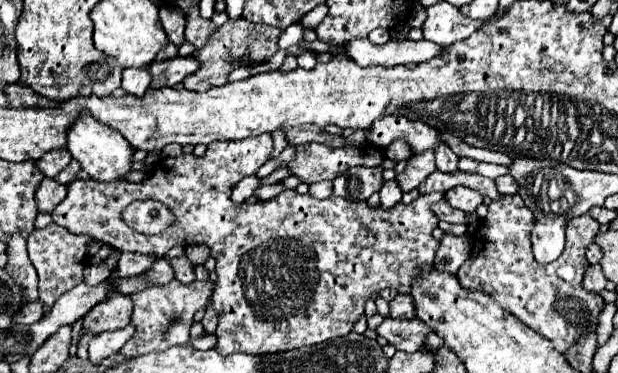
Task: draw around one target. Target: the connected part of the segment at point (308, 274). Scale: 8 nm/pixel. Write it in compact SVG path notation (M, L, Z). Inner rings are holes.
M256 135L252 139L238 139L230 143L210 143L202 157L196 157L192 153L166 157L142 183L100 183L94 179L76 179L76 183L68 185L66 199L52 211L52 219L72 233L90 235L96 241L112 245L118 253L158 253L164 257L174 245L208 245L212 257L216 259L218 275L210 301L220 313L216 329L216 351L220 355L268 355L344 337L364 315L364 303L372 297L372 293L388 287L396 289L398 293L410 293L420 275L434 265L434 255L440 243L432 235L432 231L438 227L438 219L432 213L432 203L440 201L444 195L420 195L410 205L396 203L392 209L370 207L368 201L356 203L334 195L320 201L312 195L300 195L296 191L282 191L278 197L260 203L234 203L232 189L236 187L236 183L240 183L244 177L256 175L256 171L270 159L272 151L272 135ZM138 199L156 199L166 203L176 215L176 223L160 235L148 237L136 233L124 223L122 211L128 203L134 203Z

